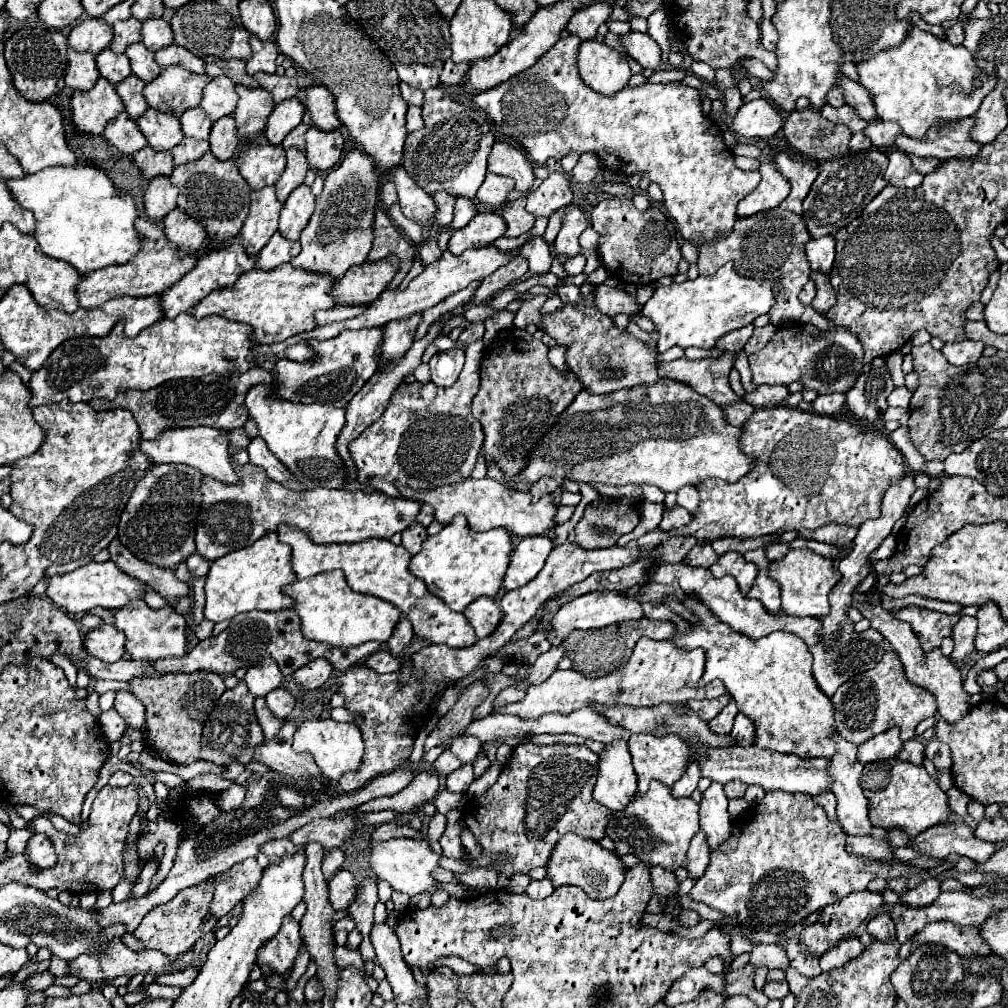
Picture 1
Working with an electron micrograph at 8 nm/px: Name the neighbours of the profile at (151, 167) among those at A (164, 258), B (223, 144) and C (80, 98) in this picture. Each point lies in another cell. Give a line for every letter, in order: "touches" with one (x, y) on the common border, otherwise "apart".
A: apart
B: apart
C: apart

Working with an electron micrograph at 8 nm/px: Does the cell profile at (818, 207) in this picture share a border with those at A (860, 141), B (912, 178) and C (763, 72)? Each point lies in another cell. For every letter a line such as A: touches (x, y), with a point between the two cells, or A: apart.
A: touches (861, 151)
B: touches (885, 171)
C: apart

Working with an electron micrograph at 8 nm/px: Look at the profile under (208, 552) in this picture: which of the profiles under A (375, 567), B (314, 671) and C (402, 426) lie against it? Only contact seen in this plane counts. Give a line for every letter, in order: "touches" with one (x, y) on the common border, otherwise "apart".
A: touches (328, 543)
B: apart
C: touches (385, 493)

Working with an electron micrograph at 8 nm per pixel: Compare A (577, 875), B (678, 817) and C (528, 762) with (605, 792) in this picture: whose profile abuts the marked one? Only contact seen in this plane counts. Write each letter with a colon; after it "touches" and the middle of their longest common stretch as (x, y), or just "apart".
A: apart
B: touches (627, 804)
C: touches (594, 786)

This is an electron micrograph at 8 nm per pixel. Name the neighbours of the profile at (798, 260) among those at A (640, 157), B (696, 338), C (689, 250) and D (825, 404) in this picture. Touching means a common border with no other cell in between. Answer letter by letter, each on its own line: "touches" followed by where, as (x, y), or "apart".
A: touches (721, 233)
B: touches (747, 277)
C: touches (698, 253)
D: apart

